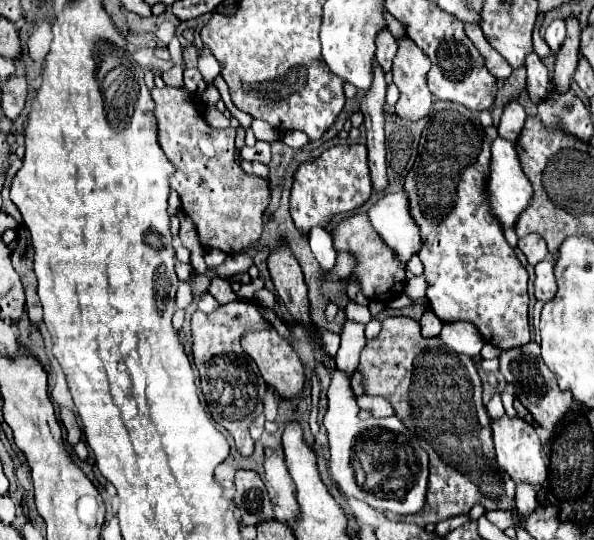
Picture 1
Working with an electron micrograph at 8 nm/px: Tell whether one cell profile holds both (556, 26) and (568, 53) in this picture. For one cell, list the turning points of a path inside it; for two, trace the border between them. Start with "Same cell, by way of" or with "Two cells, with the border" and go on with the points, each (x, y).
Two cells, with the border (555, 52), (559, 50), (559, 47), (561, 47), (566, 37), (566, 23), (564, 18)

